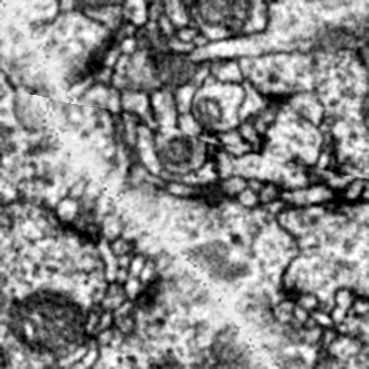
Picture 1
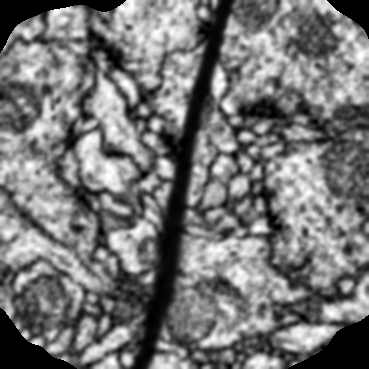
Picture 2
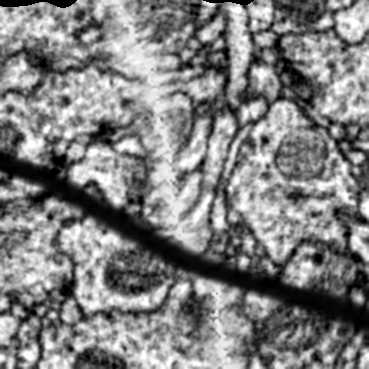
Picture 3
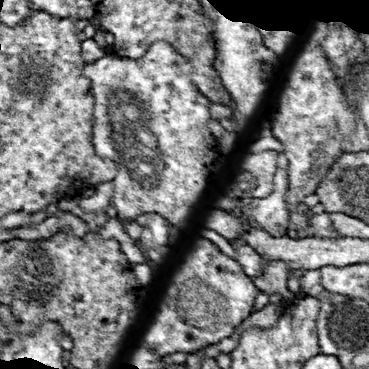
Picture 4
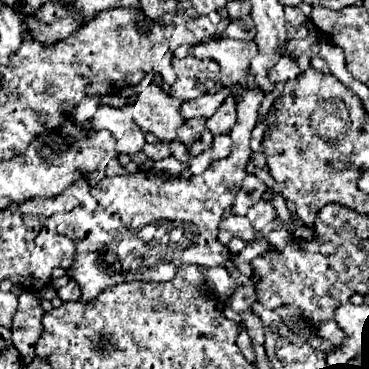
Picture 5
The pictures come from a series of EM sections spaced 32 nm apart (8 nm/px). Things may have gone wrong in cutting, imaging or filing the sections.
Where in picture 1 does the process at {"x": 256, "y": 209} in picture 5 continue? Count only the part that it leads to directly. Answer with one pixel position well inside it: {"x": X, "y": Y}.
{"x": 110, "y": 228}

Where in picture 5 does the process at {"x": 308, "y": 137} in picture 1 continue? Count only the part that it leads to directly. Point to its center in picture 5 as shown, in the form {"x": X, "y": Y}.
{"x": 154, "y": 113}

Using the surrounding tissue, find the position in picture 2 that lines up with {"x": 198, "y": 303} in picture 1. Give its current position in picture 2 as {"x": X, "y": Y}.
{"x": 243, "y": 66}

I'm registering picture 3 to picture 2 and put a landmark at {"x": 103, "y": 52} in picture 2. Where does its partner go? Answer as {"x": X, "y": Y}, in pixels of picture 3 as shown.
{"x": 21, "y": 193}

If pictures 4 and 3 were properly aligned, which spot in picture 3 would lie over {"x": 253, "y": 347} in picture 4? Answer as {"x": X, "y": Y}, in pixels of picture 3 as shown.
{"x": 335, "y": 101}

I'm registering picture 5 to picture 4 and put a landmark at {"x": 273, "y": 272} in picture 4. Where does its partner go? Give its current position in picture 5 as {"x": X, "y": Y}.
{"x": 290, "y": 51}

